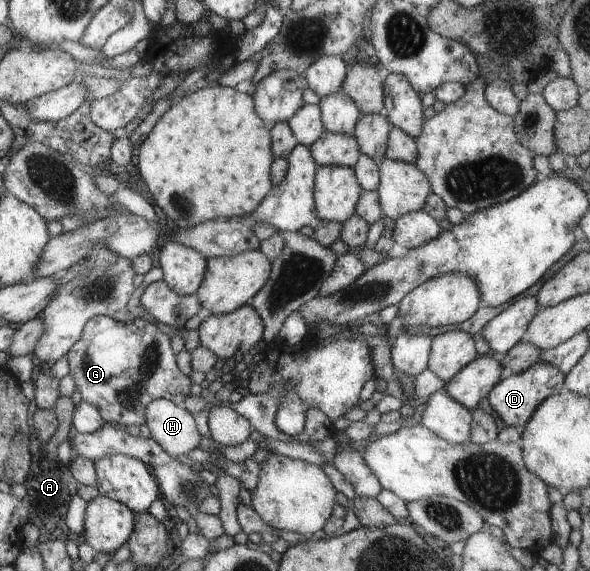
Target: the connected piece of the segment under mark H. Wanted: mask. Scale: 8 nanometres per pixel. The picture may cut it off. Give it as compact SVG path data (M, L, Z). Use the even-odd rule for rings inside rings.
M160 398L151 401L145 411L145 424L166 453L188 459L188 453L200 449L203 436L194 422L194 415L173 401Z

